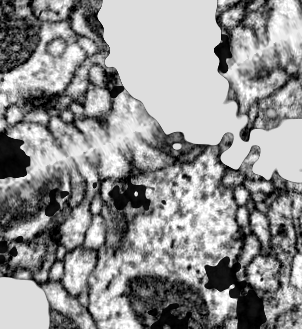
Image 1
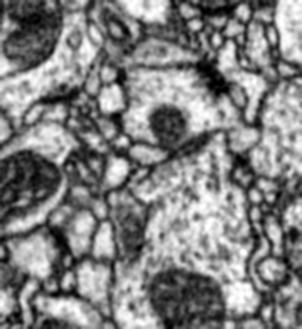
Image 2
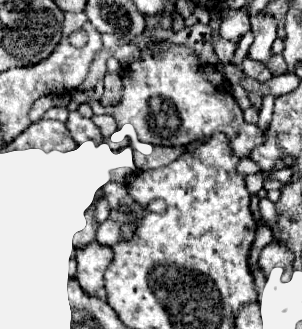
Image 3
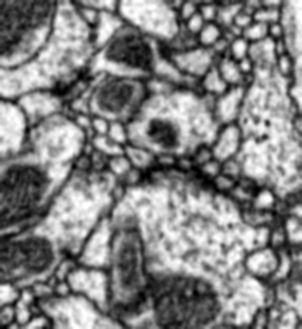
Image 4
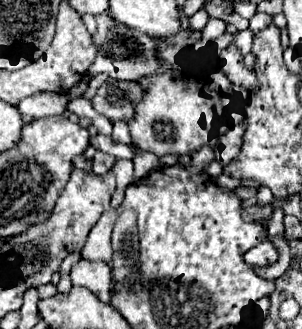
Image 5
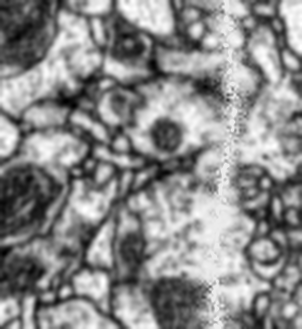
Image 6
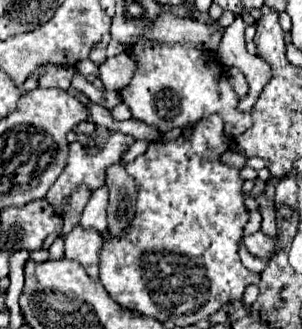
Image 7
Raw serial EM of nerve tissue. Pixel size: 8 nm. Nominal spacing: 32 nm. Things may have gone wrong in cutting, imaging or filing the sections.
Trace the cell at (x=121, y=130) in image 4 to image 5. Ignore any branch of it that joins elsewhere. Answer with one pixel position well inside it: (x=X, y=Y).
(x=122, y=132)

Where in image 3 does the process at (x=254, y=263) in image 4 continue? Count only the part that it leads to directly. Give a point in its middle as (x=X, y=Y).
(x=277, y=261)

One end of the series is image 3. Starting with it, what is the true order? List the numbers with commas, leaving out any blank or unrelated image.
3, 1, 2, 7, 6, 5, 4

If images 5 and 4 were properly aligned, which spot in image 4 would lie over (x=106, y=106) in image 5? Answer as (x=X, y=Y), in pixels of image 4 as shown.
(x=102, y=105)

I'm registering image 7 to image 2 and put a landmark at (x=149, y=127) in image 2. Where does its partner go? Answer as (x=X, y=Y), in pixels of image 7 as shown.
(x=148, y=102)

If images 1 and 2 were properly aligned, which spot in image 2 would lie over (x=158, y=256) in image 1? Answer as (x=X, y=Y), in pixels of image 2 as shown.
(x=176, y=248)

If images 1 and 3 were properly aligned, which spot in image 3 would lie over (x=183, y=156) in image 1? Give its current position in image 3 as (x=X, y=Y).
(x=185, y=147)

